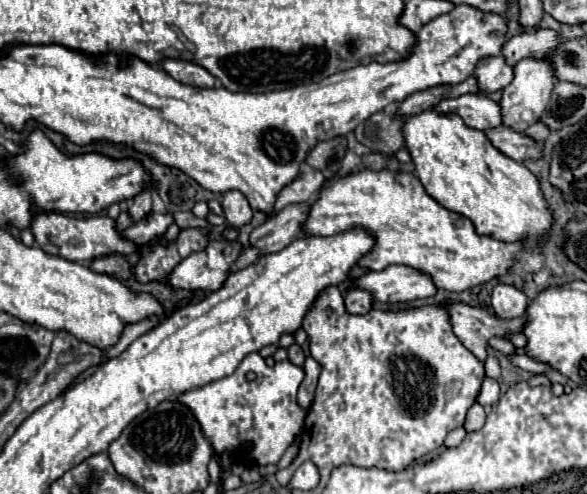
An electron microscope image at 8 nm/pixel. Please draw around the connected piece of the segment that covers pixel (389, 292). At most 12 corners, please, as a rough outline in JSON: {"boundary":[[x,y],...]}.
{"boundary":[[405,266],[365,272],[353,284],[375,302],[397,304],[437,292]]}

